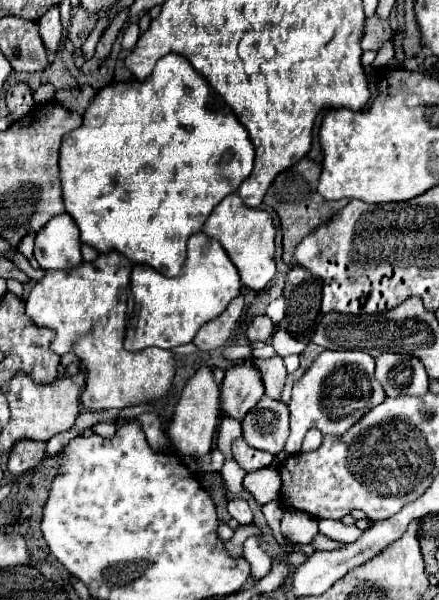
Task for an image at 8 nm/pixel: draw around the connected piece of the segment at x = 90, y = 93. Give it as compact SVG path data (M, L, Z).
M76 86L76 88L58 90L56 96L54 96L54 100L60 106L64 106L66 110L70 110L70 112L84 114L94 96L96 96L96 90L92 86Z

